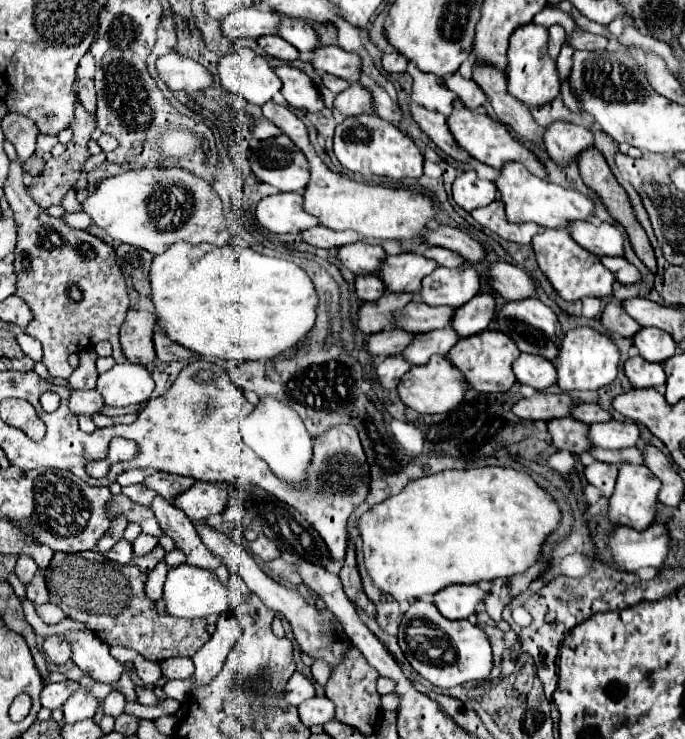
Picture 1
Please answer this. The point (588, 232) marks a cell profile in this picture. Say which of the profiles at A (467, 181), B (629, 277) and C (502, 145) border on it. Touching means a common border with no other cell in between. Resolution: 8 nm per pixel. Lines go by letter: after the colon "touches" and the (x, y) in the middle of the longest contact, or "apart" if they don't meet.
A: apart
B: touches (611, 255)
C: apart

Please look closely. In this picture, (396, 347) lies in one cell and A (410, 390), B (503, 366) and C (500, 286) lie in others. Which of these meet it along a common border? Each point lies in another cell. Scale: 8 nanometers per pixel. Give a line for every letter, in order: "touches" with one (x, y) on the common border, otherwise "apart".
A: apart
B: apart
C: apart

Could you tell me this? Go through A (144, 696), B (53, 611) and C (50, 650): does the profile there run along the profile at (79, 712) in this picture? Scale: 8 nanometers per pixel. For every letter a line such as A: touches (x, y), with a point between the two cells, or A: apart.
A: apart
B: apart
C: apart

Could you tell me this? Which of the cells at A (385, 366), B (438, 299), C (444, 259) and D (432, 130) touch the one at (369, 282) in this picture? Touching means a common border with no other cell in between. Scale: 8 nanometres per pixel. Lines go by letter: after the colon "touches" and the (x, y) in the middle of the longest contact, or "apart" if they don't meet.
A: apart
B: apart
C: apart
D: apart

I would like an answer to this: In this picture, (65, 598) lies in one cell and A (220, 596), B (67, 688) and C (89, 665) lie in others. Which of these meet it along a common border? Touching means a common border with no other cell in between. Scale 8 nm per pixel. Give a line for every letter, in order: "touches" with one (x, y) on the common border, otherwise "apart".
A: touches (184, 617)
B: apart
C: touches (97, 636)

